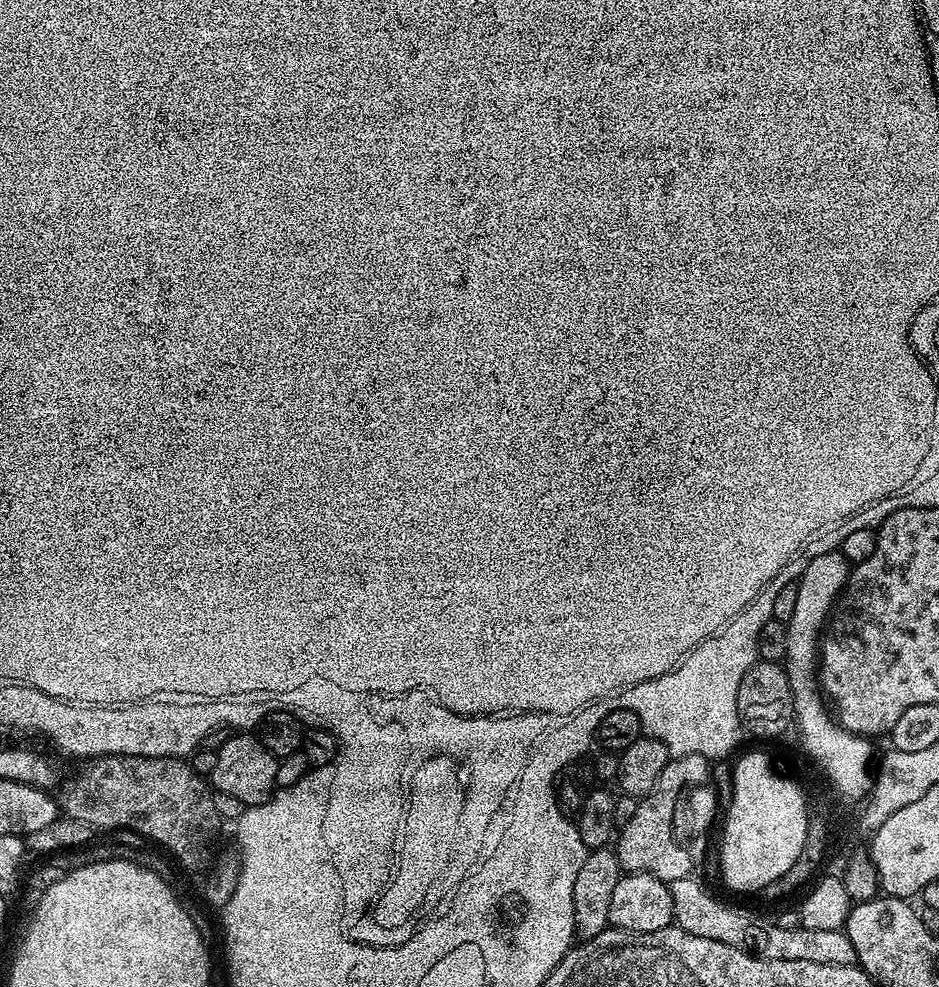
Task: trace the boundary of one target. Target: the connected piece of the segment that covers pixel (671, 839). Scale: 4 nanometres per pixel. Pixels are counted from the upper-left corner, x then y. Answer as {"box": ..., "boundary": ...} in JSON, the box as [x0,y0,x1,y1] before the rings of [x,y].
{"box":[614,754,710,882],"boundary":[[[686,754],[685,756],[672,756],[671,759],[669,759],[669,762],[667,766],[662,770],[662,774],[658,774],[658,782],[654,786],[654,790],[650,793],[648,793],[647,796],[643,797],[637,803],[636,809],[634,810],[634,818],[630,818],[630,822],[626,822],[626,826],[622,829],[619,829],[618,835],[615,837],[614,840],[614,851],[616,853],[616,857],[618,858],[618,862],[620,863],[621,869],[625,873],[630,872],[641,872],[642,874],[650,874],[654,878],[658,878],[659,880],[665,881],[665,882],[671,882],[674,880],[677,880],[678,878],[686,878],[690,875],[690,873],[693,871],[692,868],[692,856],[690,853],[687,852],[685,845],[681,843],[681,841],[677,840],[676,834],[675,834],[675,827],[672,825],[674,822],[674,812],[677,807],[679,807],[682,804],[682,797],[685,795],[686,790],[691,789],[693,786],[697,785],[703,785],[705,781],[708,779],[708,768],[710,768],[710,762],[709,760],[703,756],[702,754]]]}

